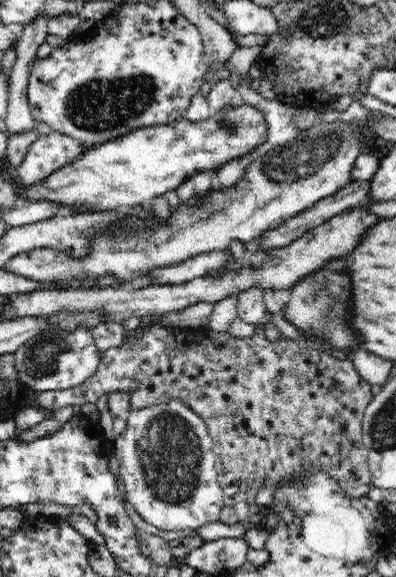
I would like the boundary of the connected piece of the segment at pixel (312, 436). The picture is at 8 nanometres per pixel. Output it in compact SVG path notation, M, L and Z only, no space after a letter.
M160 324L138 327L124 334L122 345L104 352L99 367L87 381L66 390L27 391L27 394L32 407L46 409L50 413L66 406L96 403L100 395L116 391L130 392L134 411L164 404L170 399L180 399L207 422L217 459L215 470L220 489L246 482L259 490L268 480L266 484L274 493L289 481L304 480L309 472L324 472L340 485L340 490L348 498L367 496L375 488L362 431L364 414L374 400L371 384L360 377L352 361L336 360L326 353L322 356L318 349L284 336L270 341L266 339L266 330L265 324L257 326L253 336L242 338L232 337L228 331L204 330L204 348L200 354L196 352L202 338L200 329L190 331L192 338L196 338L197 333L198 338L188 342L188 348L182 348L171 327Z

